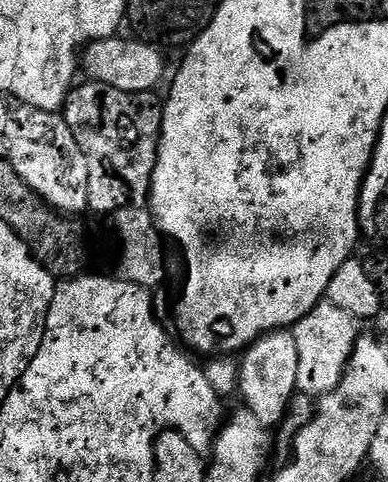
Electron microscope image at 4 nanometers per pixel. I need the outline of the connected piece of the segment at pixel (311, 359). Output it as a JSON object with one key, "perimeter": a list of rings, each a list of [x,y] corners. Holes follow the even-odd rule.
{"perimeter":[[[329,301],[317,303],[300,322],[294,324],[292,332],[296,339],[296,353],[300,353],[300,369],[296,369],[296,381],[298,391],[301,393],[295,394],[290,400],[286,418],[280,424],[282,435],[287,441],[293,440],[314,416],[315,404],[312,399],[310,403],[306,395],[321,397],[336,389],[336,385],[340,385],[346,368],[350,366],[354,347],[360,338],[358,327],[360,320],[355,315],[339,309]],[[303,393],[306,395],[302,395]]]}

